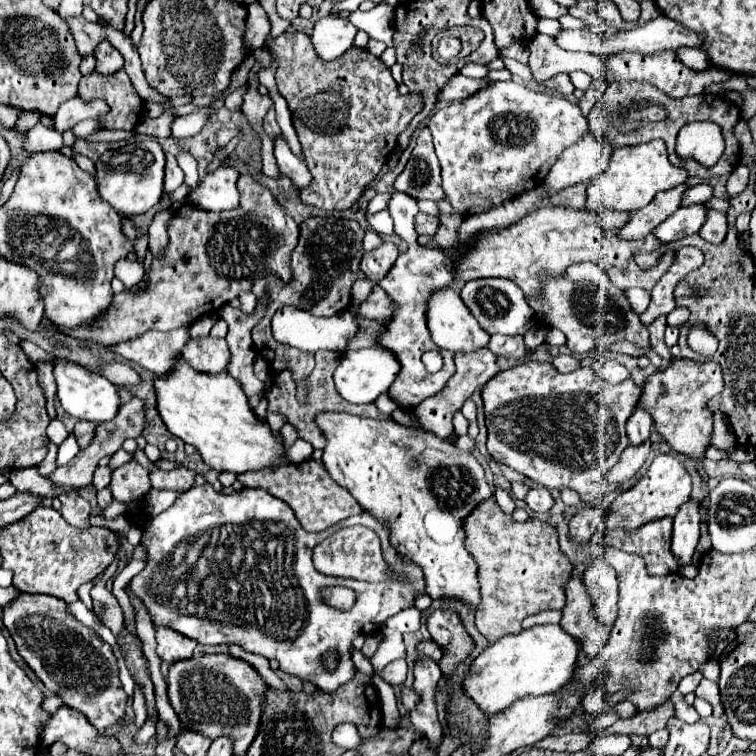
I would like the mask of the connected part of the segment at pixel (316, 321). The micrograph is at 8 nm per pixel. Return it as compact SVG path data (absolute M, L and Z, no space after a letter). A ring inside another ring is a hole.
M284 305L272 317L272 331L274 331L274 339L278 343L296 347L300 351L316 353L318 349L328 349L328 351L344 353L350 337L356 335L358 325L356 325L356 319L354 319L354 315L350 311L342 311L342 313L336 313L334 317L322 319L322 317L314 317L312 313L306 313L304 309L298 309L298 307L292 307L292 305Z

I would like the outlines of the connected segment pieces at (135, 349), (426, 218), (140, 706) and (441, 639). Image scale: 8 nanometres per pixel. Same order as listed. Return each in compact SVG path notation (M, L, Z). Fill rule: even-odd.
M174 329L166 333L150 331L142 333L142 337L120 341L118 345L112 345L110 351L126 361L134 361L140 367L160 375L168 373L174 367L174 359L180 357L180 349L188 339L188 329Z
M418 213L416 219L414 219L414 227L420 235L434 235L436 229L438 229L438 221L430 215L424 215L424 213Z
M136 683L134 687L134 713L136 713L136 725L142 727L146 717L148 717L148 709L146 709L146 697L144 697L144 691L142 687Z
M432 611L428 617L428 631L432 639L444 649L444 657L440 659L442 673L450 675L456 665L468 657L474 643L454 611Z

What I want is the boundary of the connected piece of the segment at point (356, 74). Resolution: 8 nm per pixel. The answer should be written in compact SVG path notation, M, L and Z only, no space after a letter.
M286 31L272 41L272 51L280 63L275 75L278 93L286 99L292 111L292 123L312 173L312 185L300 191L300 199L304 205L322 211L346 211L362 197L368 183L378 177L382 165L396 151L398 135L408 127L414 115L422 111L424 101L418 93L400 95L390 69L366 49L350 47L342 57L326 63L314 53L307 34Z

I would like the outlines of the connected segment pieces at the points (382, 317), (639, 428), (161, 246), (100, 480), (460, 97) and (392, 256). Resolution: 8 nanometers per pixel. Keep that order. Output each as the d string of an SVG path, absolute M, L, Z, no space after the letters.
M374 287L366 301L354 303L350 307L350 311L356 317L374 319L374 321L386 321L392 315L392 309L394 309L394 305L390 305L390 297L380 287Z
M634 409L630 415L630 421L626 421L626 433L630 439L630 445L640 445L650 437L650 427L652 427L652 417L646 413L646 409Z
M164 209L164 211L158 211L154 215L154 221L150 225L150 243L148 243L148 249L152 251L154 257L162 255L166 245L168 245L168 233L166 233L166 221L170 219L172 215L172 209Z
M98 467L98 469L94 471L94 481L92 481L92 485L94 485L96 491L104 489L104 487L110 483L110 473L112 473L110 467Z
M456 73L450 83L442 89L440 93L440 101L464 101L466 97L472 97L474 93L478 93L478 89L484 89L490 83L488 77L484 79L468 79L460 73Z
M382 243L376 251L370 251L360 261L360 271L372 283L378 283L394 265L398 257L398 249L394 243Z

